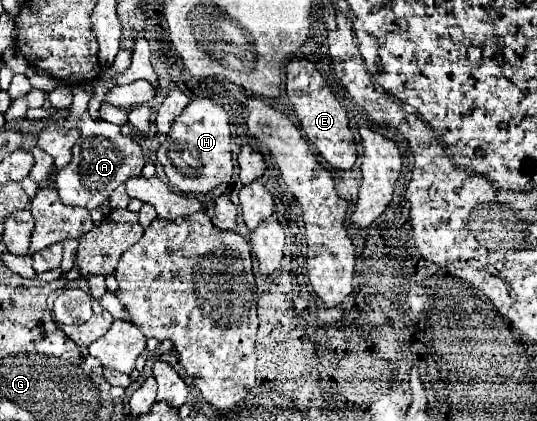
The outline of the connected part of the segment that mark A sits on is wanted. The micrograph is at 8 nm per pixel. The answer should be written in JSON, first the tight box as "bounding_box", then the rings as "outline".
{"bounding_box":[56,119,146,209],"outline":[[[86,119],[80,125],[80,137],[72,149],[72,161],[68,163],[68,167],[64,167],[64,171],[58,171],[56,175],[56,189],[62,203],[72,207],[96,209],[110,199],[112,191],[118,185],[122,185],[130,177],[140,175],[144,163],[146,161],[140,145],[132,137],[122,137],[118,125]]]}

